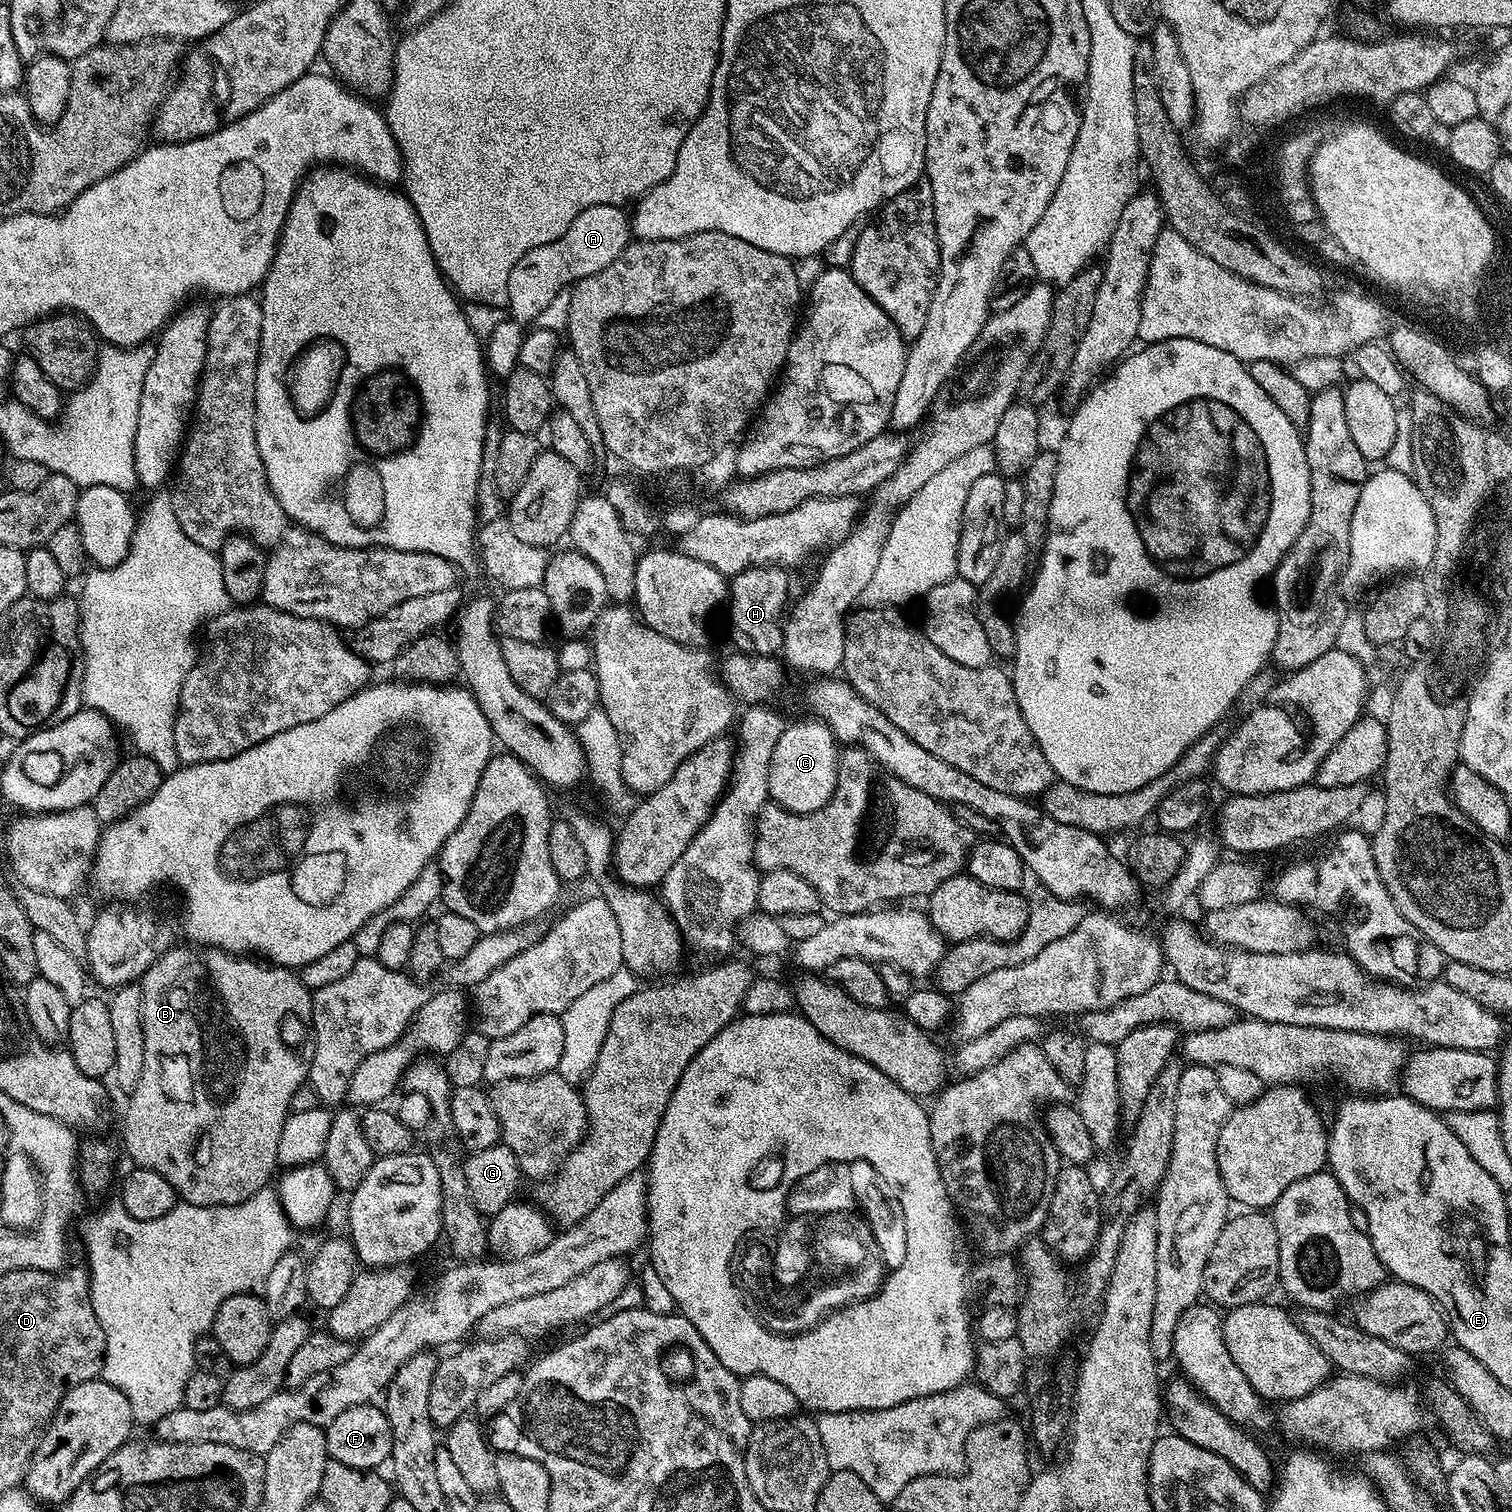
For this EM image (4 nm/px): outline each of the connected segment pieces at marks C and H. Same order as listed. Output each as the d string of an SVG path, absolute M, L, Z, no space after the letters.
M819 718L807 719L785 727L782 738L778 738L778 746L774 746L774 758L770 758L768 775L771 803L797 814L810 814L826 806L836 789L838 742Z
M765 566L747 568L737 576L731 577L730 595L727 597L726 605L728 604L728 632L732 635L731 647L735 651L744 652L748 656L775 657L783 649L782 617L789 603L787 575L789 576L789 573L783 567Z

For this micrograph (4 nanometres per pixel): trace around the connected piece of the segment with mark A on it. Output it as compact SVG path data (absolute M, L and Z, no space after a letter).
M595 204L590 206L590 210L582 210L582 214L578 214L578 218L574 218L574 222L570 222L570 230L566 230L566 234L562 234L562 238L558 238L546 246L538 246L538 250L530 250L530 254L518 258L514 270L510 270L506 308L511 319L517 320L523 326L531 325L559 291L577 284L578 281L590 274L598 274L598 270L606 270L606 266L610 266L610 262L614 262L614 258L618 258L618 254L622 254L622 250L633 239L633 236L629 213L621 205Z

